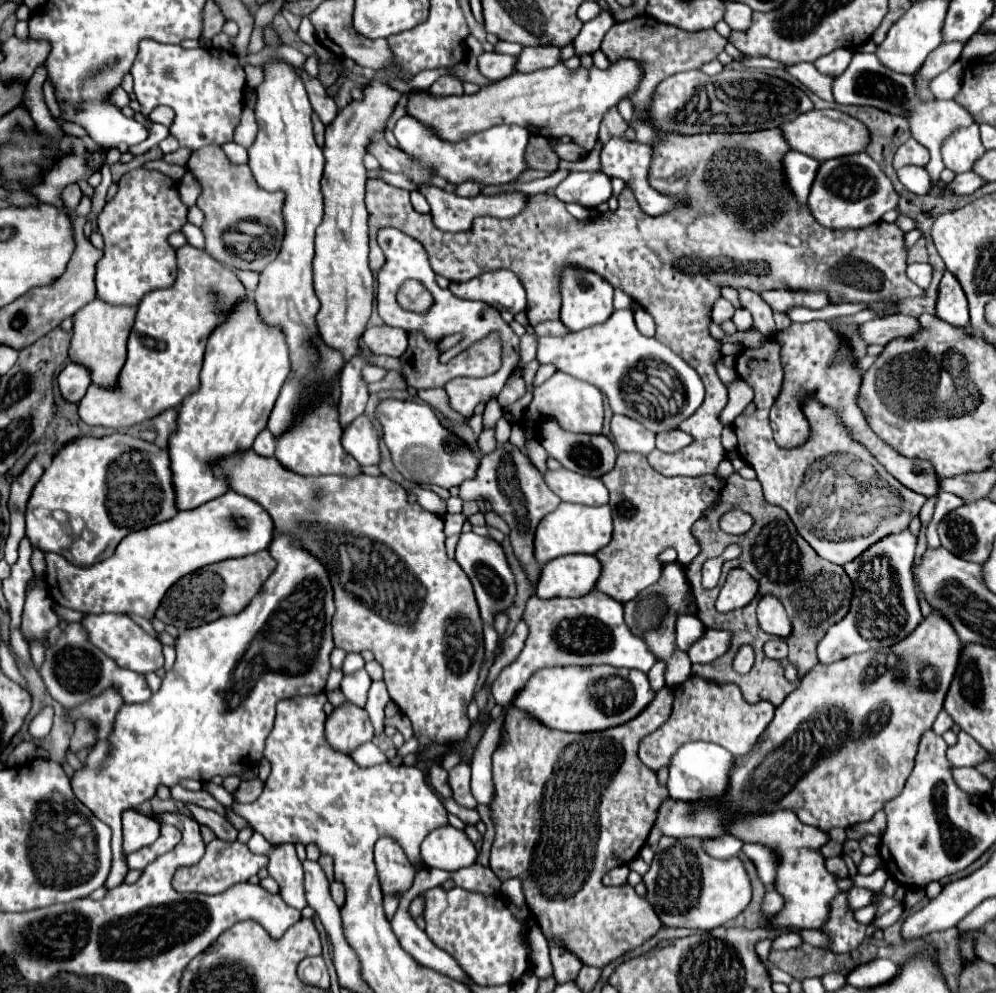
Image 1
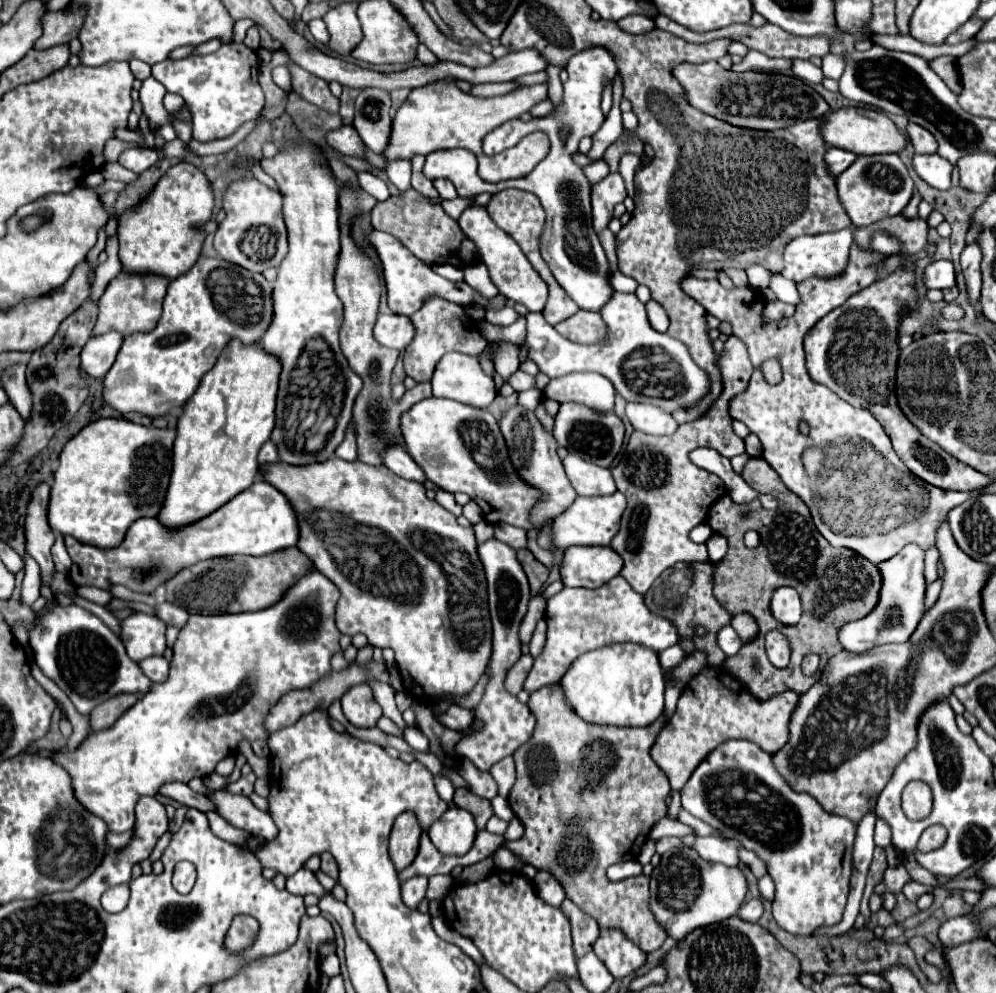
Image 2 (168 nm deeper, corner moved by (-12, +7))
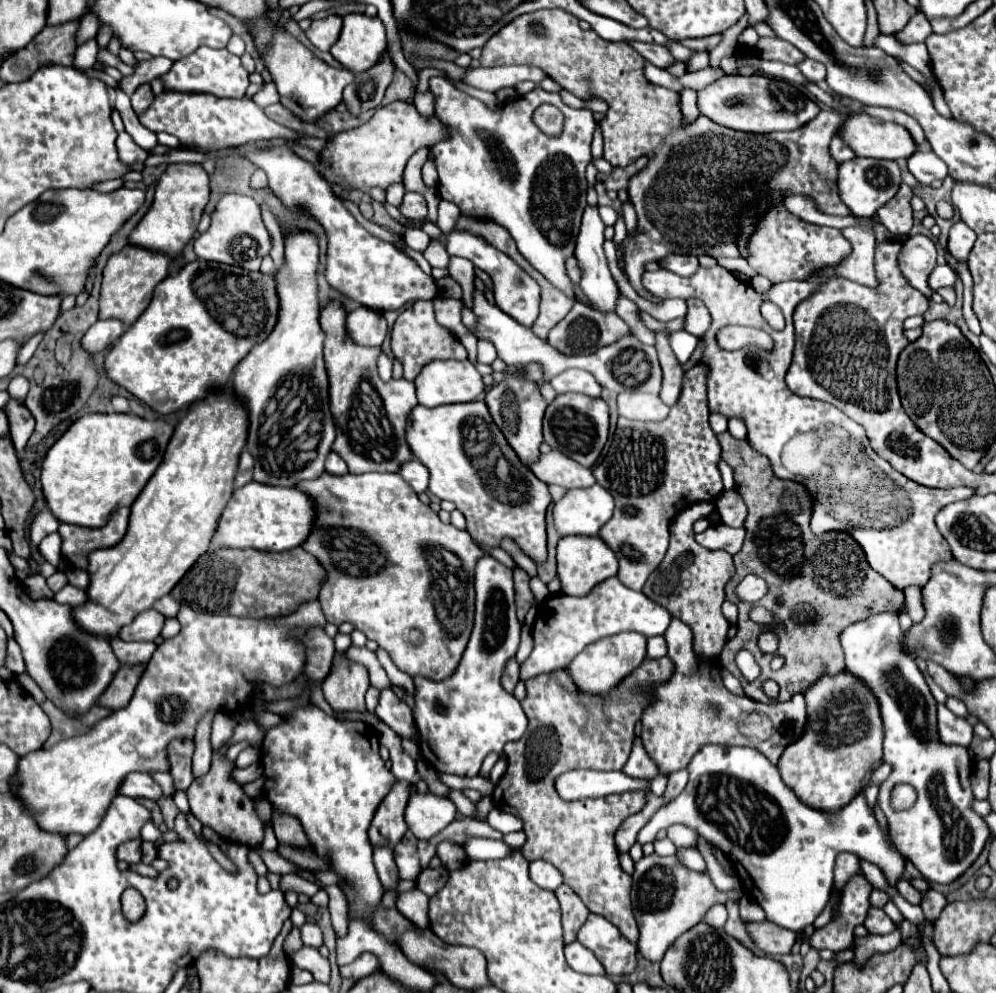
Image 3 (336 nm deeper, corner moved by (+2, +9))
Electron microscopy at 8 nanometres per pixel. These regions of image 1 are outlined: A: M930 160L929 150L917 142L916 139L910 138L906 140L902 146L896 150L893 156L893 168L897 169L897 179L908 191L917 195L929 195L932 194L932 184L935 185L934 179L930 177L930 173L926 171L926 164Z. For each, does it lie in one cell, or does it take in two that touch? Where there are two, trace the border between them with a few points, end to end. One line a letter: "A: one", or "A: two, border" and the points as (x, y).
A: two, border (924, 167), (909, 164), (897, 169)

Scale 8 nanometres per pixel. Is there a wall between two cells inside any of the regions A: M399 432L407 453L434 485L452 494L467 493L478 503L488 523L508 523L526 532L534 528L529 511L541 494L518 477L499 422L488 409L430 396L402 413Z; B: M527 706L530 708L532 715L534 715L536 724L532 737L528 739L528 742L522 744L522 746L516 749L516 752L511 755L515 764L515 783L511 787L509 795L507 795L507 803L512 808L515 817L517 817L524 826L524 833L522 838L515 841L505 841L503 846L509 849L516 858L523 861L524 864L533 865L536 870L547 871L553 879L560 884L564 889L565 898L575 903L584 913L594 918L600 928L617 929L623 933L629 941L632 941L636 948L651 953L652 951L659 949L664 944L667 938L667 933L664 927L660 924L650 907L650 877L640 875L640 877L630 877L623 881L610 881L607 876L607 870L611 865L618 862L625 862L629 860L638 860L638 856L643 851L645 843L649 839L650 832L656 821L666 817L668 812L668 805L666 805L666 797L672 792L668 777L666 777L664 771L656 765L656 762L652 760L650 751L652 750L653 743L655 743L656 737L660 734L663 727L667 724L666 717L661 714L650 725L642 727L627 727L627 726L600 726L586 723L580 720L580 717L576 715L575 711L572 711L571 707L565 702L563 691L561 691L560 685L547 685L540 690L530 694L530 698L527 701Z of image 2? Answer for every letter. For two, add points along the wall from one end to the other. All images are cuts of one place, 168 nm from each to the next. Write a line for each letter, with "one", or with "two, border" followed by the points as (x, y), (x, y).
A: one
B: one

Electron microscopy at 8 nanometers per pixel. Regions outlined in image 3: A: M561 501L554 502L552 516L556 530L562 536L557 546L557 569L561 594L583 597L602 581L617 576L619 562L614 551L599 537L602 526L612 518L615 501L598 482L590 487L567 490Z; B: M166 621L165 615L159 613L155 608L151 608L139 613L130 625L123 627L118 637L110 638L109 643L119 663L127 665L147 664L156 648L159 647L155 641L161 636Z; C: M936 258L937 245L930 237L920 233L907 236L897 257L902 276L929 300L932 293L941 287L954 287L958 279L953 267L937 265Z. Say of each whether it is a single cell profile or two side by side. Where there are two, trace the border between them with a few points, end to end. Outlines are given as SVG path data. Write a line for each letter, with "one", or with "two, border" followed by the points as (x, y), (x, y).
A: two, border (598, 535), (566, 534), (562, 536)
B: two, border (117, 637), (127, 641), (154, 642)
C: two, border (937, 265), (928, 278), (928, 284), (934, 291)

